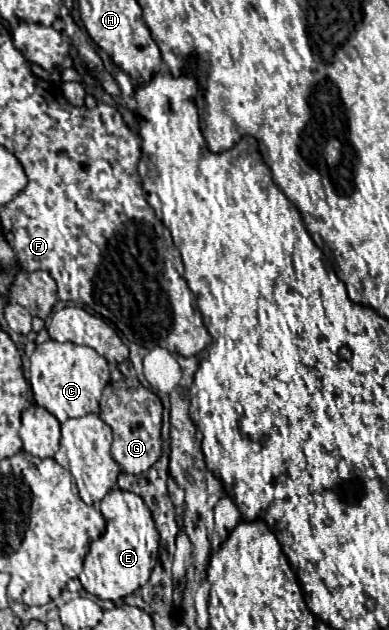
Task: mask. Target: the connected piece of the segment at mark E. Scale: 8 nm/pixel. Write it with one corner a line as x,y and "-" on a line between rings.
114,489
100,501
100,511
106,519
106,533
90,545
90,553
84,559
80,581
88,593
100,599
120,601
148,581
152,567
158,559
160,535
154,527
150,509
136,493

